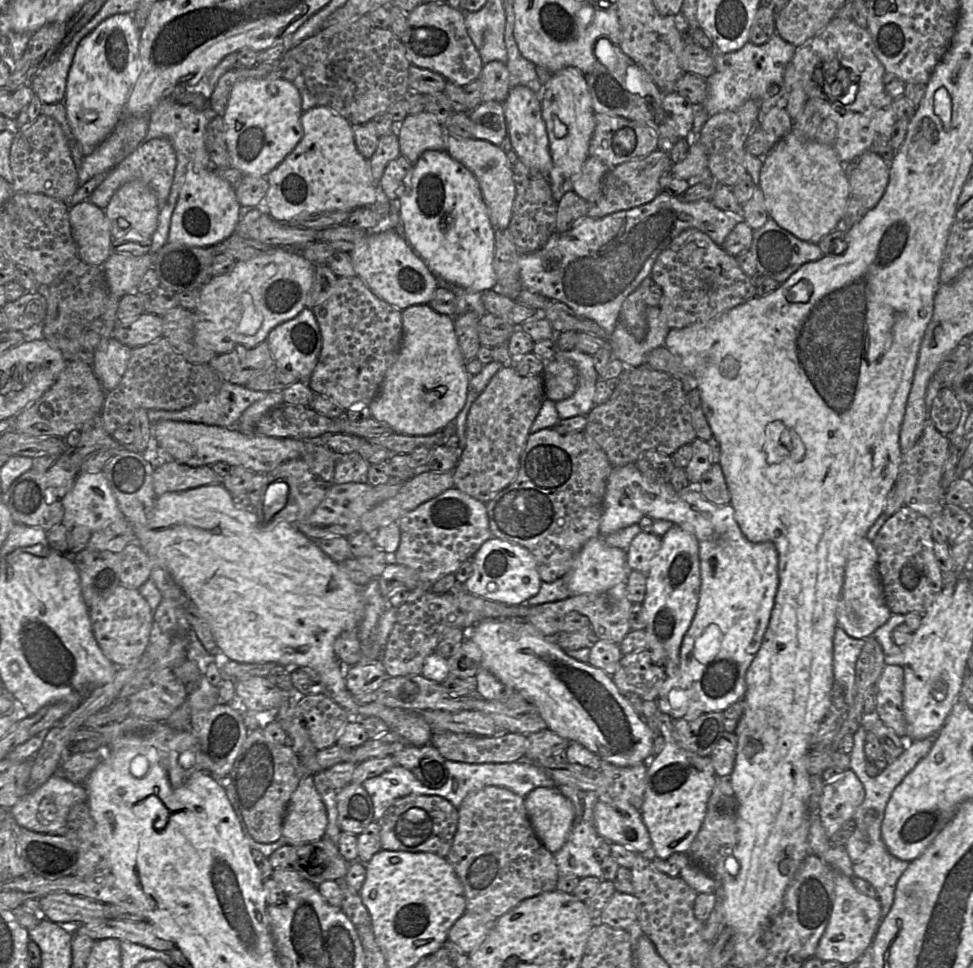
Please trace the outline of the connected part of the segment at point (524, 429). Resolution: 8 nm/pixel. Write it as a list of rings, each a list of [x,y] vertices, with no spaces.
[[[511,366],[502,367],[473,402],[466,420],[466,447],[453,470],[454,487],[468,496],[487,503],[508,487],[516,478],[520,458],[525,449],[530,428],[545,400],[542,375],[521,376]]]

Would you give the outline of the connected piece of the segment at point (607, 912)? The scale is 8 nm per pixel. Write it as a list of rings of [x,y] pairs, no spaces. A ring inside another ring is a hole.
[[[616,891],[604,907],[599,922],[626,930],[637,921],[639,900],[635,894]]]

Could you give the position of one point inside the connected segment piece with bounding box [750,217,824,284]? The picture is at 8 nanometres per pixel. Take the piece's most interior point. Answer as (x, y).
(778, 253)

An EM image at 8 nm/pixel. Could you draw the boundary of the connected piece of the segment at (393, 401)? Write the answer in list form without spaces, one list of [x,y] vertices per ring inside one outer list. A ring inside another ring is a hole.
[[[417,304],[402,310],[402,341],[396,360],[386,371],[379,391],[369,403],[371,417],[389,424],[398,433],[424,436],[436,433],[454,421],[463,409],[469,390],[469,374],[454,327],[454,317],[440,314],[429,304]]]

